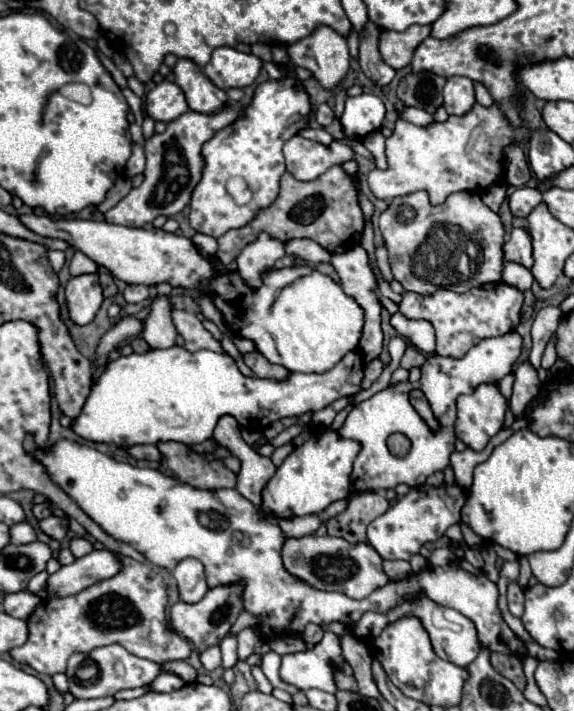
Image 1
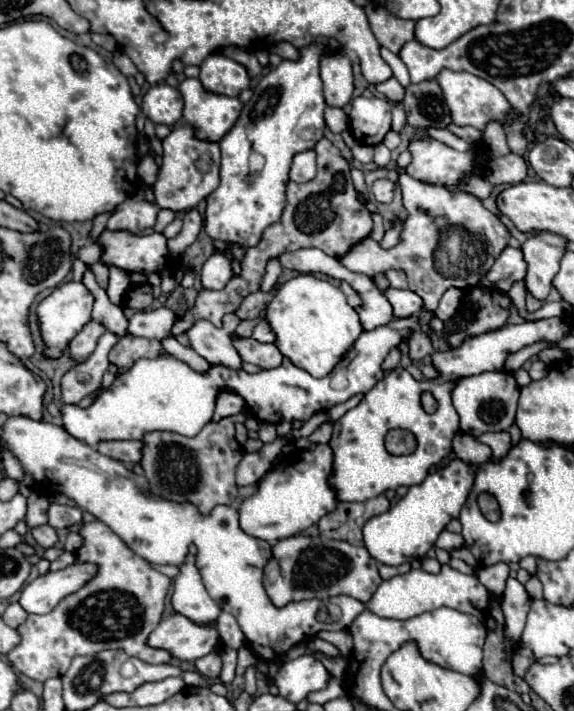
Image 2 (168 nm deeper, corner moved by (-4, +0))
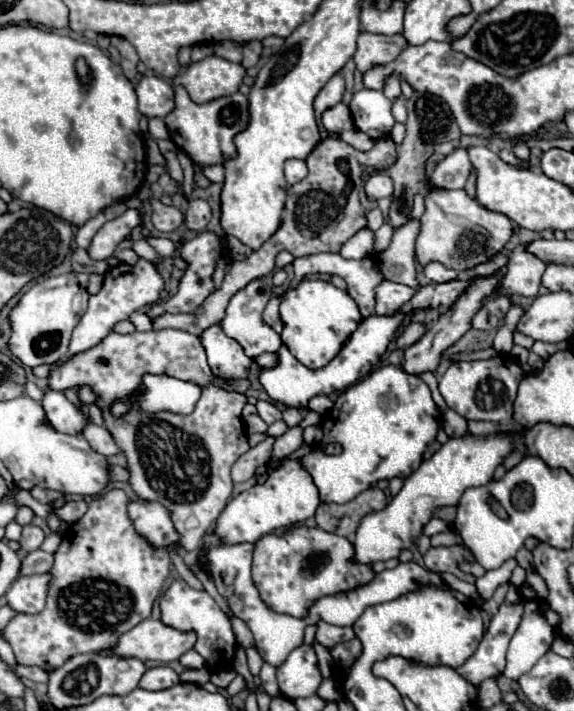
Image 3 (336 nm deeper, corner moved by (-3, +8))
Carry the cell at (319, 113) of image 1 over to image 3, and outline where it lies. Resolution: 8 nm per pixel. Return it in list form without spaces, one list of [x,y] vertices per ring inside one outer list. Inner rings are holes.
[[[340,102],[334,108],[328,108],[322,116],[322,126],[326,130],[352,130],[354,124],[352,124],[352,116],[350,116],[348,106],[344,106]]]

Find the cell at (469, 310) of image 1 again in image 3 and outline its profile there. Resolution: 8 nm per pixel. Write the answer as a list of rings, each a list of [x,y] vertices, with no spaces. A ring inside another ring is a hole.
[[[384,280],[378,288],[376,288],[376,314],[378,316],[392,316],[392,314],[398,314],[402,304],[406,304],[412,294],[416,290],[414,288],[408,288],[408,286],[402,286],[402,284],[394,284],[394,282],[388,282]]]

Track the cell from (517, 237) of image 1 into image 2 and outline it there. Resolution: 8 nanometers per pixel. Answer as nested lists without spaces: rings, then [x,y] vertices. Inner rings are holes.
[[[507,246],[501,252],[501,256],[495,260],[493,268],[487,272],[485,280],[489,280],[489,282],[485,282],[485,284],[493,286],[501,292],[507,292],[507,288],[513,282],[525,278],[525,274],[527,274],[527,262],[523,260],[523,250]]]

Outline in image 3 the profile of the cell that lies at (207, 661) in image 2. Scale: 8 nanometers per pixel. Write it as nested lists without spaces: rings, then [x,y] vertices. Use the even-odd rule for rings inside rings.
[[[188,650],[186,654],[182,654],[178,662],[180,662],[184,668],[204,668],[204,666],[206,666],[204,658],[202,658],[198,652],[194,652],[194,650]]]

